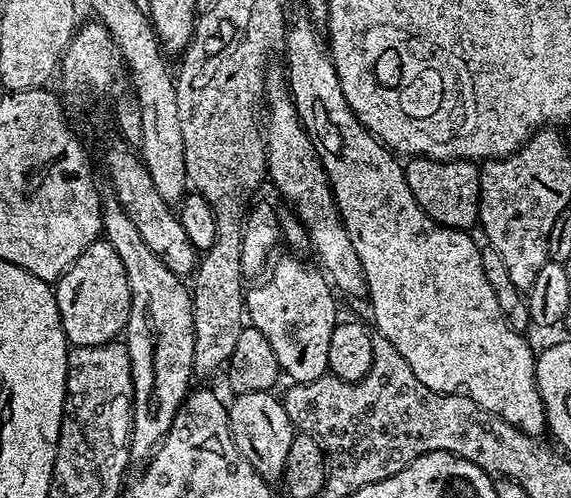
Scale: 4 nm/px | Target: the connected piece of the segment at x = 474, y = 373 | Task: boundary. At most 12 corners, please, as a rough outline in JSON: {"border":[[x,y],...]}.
{"border":[[308,16],[289,94],[376,332],[436,393],[540,438],[535,349],[466,230],[415,203]]}

